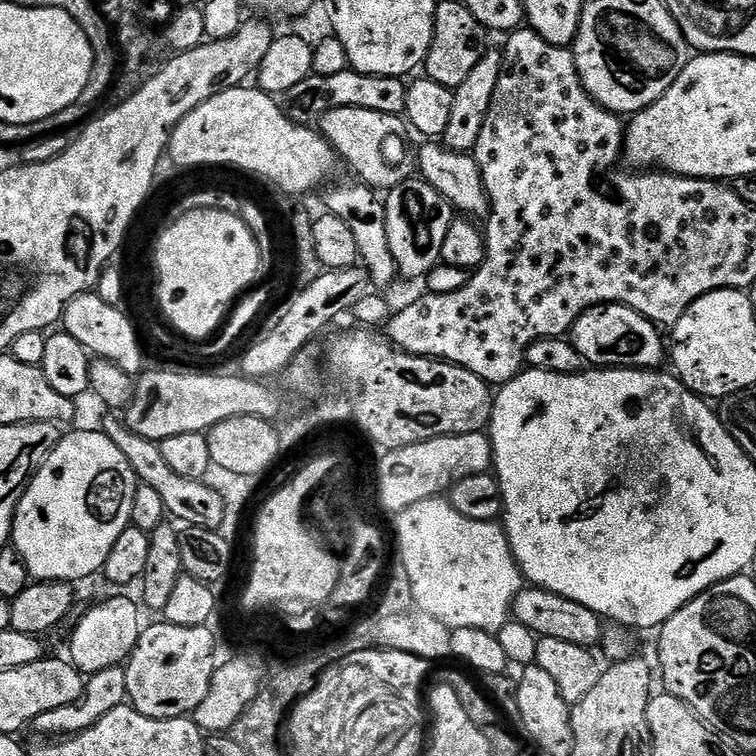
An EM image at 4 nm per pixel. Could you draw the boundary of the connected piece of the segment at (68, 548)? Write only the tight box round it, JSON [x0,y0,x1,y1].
[10,430,137,582]

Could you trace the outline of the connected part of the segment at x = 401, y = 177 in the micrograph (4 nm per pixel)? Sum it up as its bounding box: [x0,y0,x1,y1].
[318,108,414,190]

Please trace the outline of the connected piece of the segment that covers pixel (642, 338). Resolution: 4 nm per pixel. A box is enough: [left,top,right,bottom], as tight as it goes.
[570,304,666,369]

